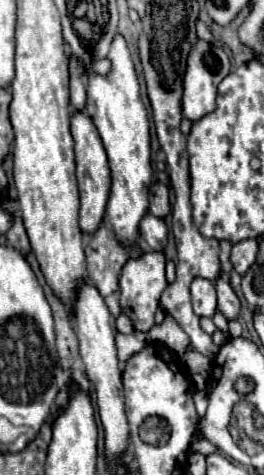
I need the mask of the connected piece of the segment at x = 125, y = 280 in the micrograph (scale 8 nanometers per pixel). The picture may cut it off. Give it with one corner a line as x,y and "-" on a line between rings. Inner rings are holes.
144,252
124,264
120,272
120,306
122,312
132,320
136,330
148,332
154,326
154,314
160,306
160,294
168,286
166,282
166,256
164,252

